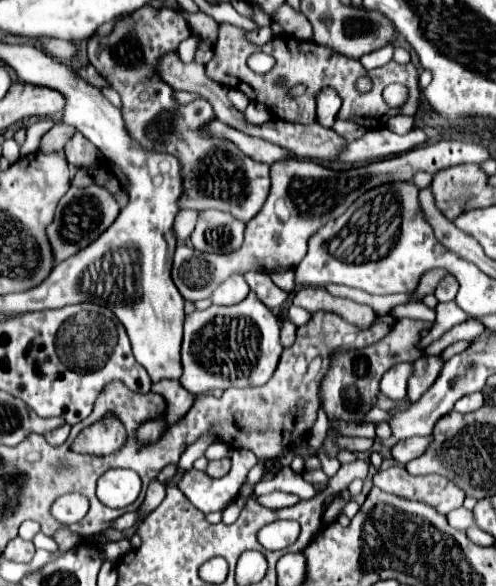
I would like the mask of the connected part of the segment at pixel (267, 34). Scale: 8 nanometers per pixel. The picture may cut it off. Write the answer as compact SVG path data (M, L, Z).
M262 27L258 31L252 31L247 34L249 41L256 45L263 45L273 37L270 27Z

